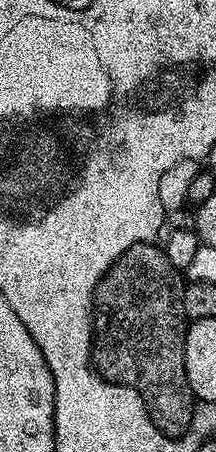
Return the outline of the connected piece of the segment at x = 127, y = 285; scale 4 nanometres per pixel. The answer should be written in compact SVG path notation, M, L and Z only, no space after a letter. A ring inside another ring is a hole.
M154 242L133 245L99 282L98 302L93 312L93 362L104 379L111 383L123 383L140 396L151 395L150 402L159 406L161 414L175 415L177 422L187 425L190 424L197 400L185 377L183 346L189 322L183 308L185 279L180 268L169 261L166 250L162 246L155 246Z

